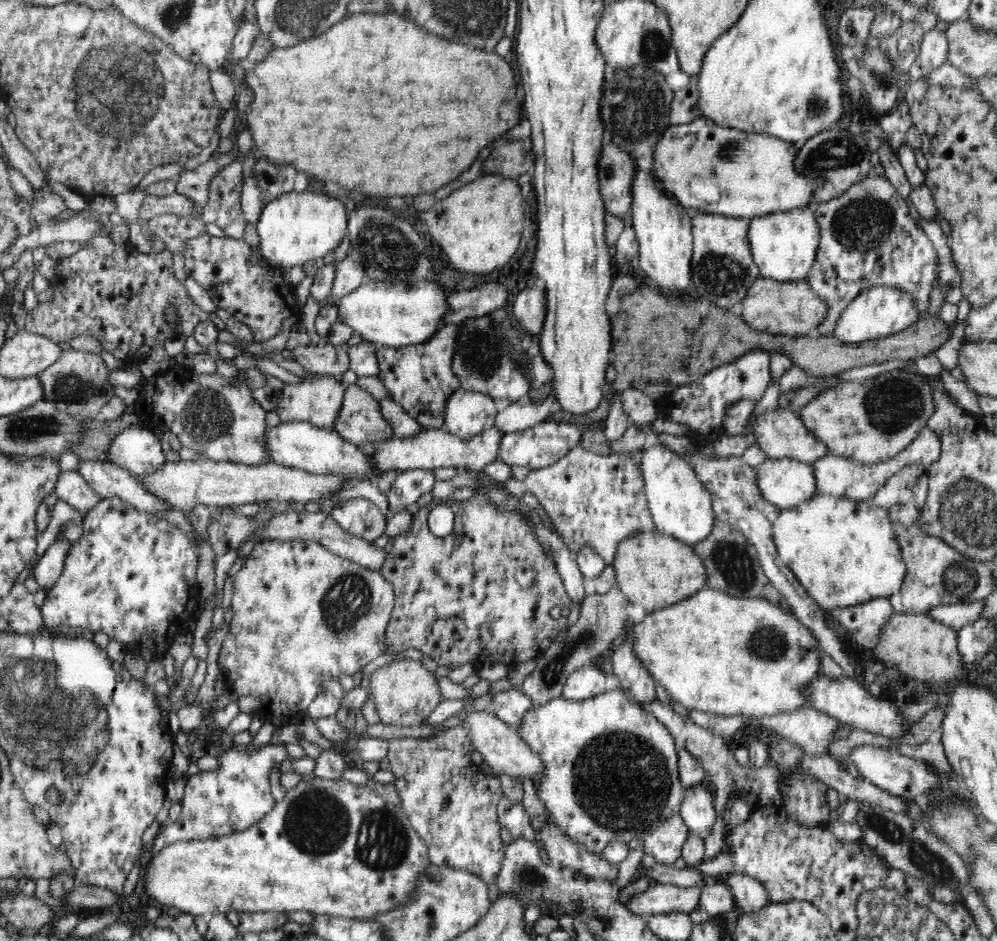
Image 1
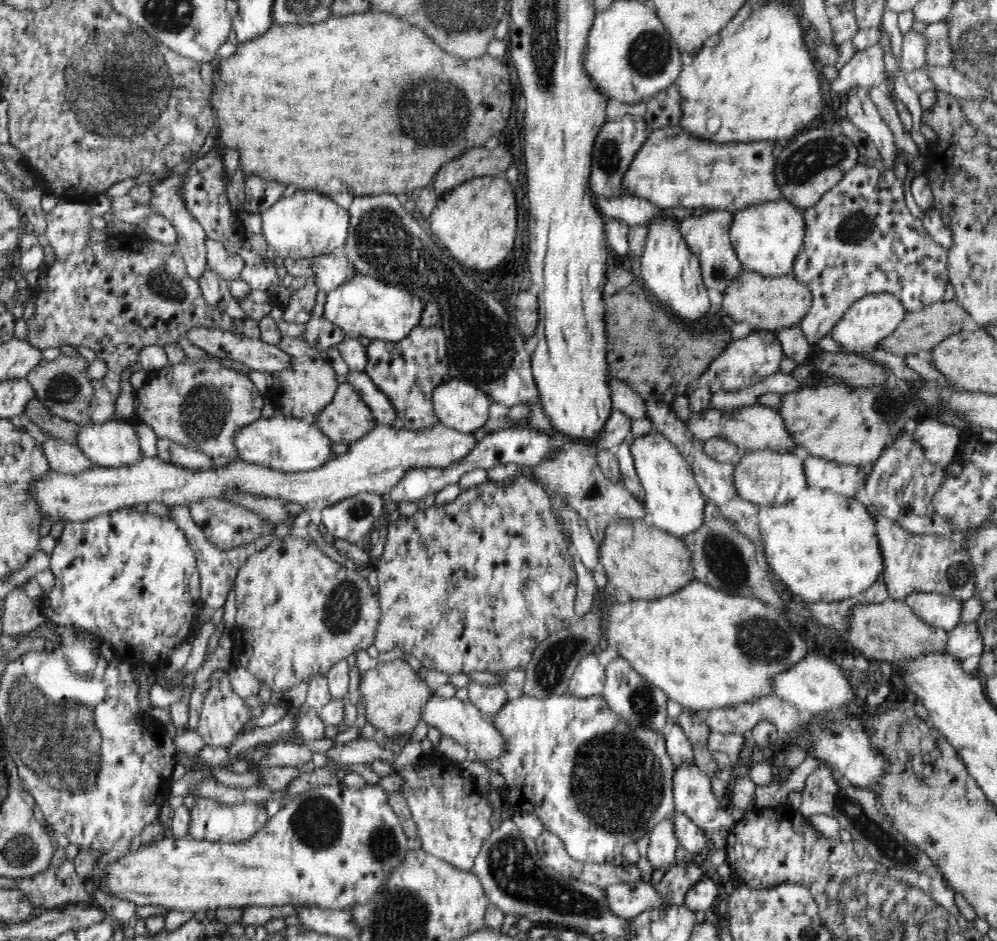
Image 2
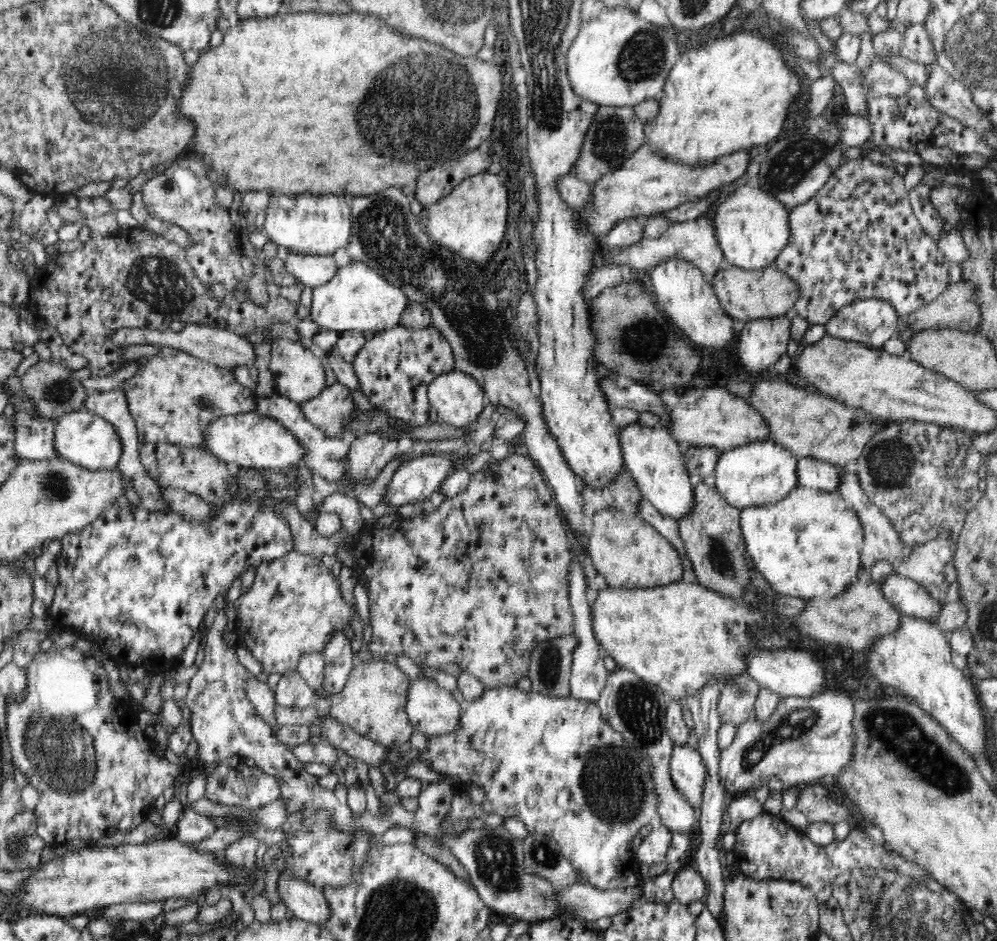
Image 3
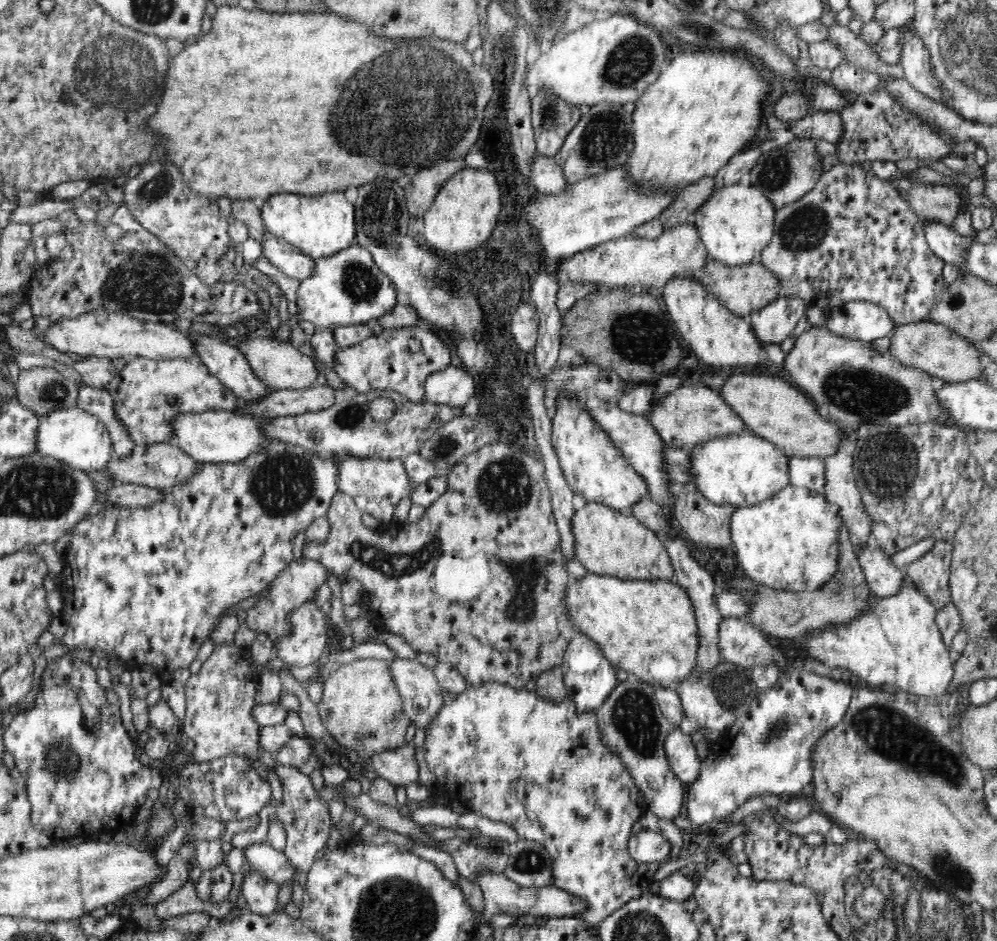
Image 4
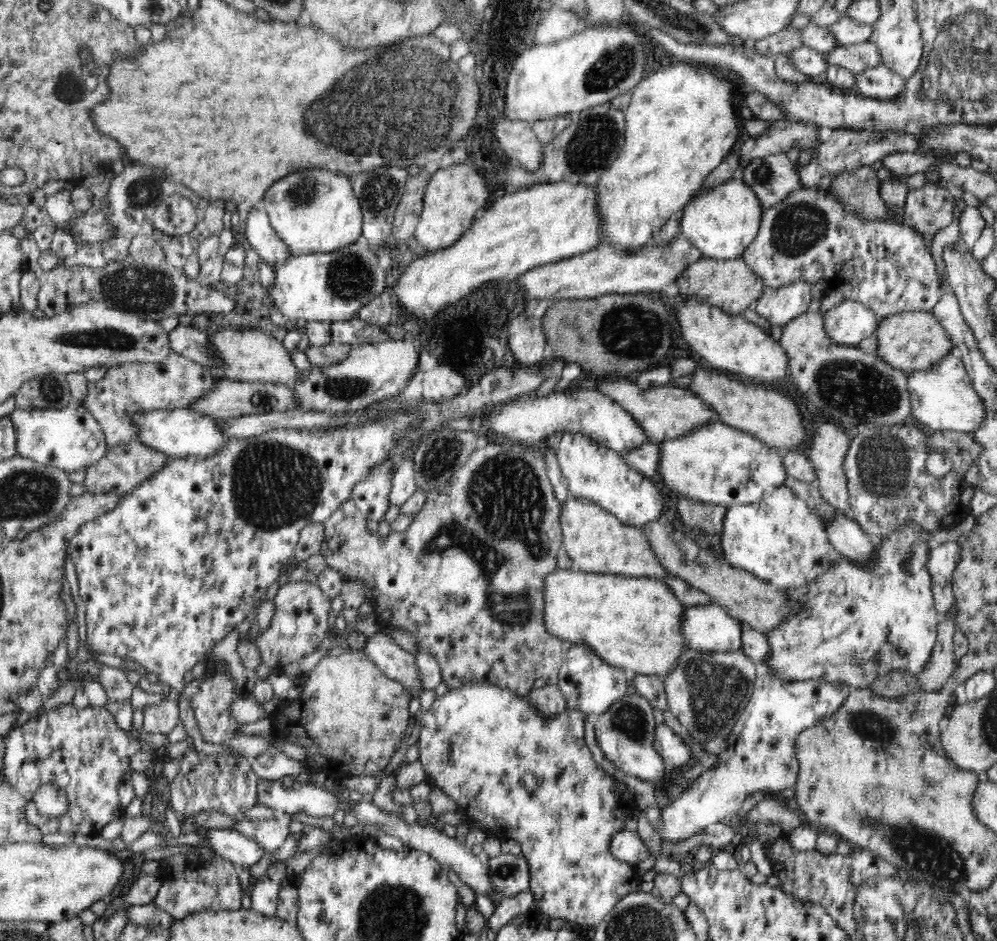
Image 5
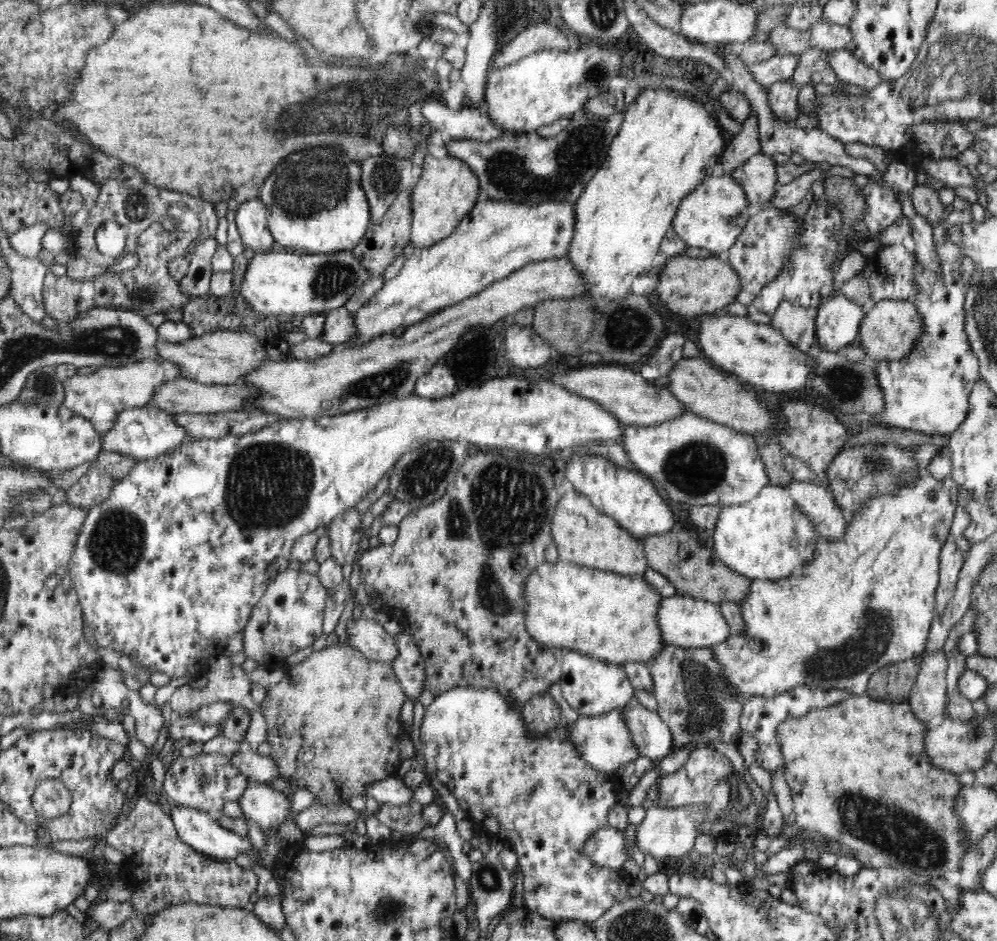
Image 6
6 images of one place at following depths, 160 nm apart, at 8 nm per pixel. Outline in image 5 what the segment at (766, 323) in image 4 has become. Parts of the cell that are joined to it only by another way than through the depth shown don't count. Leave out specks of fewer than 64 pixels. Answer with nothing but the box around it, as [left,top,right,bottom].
[755,280,810,327]

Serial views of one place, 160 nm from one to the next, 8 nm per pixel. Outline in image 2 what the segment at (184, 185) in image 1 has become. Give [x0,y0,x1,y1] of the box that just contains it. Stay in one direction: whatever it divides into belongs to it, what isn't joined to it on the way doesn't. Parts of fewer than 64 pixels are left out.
[147,175,207,280]

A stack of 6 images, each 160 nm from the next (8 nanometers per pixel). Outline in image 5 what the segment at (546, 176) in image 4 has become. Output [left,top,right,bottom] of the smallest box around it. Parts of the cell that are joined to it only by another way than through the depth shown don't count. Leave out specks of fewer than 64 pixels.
[492,119,544,168]

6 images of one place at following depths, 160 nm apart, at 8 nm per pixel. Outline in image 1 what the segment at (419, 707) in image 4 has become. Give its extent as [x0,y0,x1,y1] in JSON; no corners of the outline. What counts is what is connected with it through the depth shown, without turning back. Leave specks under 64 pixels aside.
[462,711,542,780]

